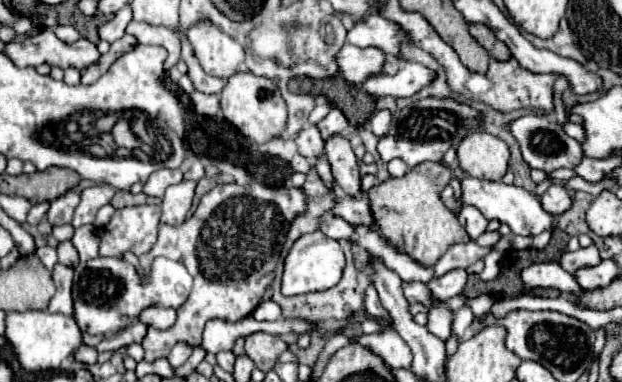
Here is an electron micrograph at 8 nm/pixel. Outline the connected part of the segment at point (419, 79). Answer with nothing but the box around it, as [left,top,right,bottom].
[362,62,436,98]

